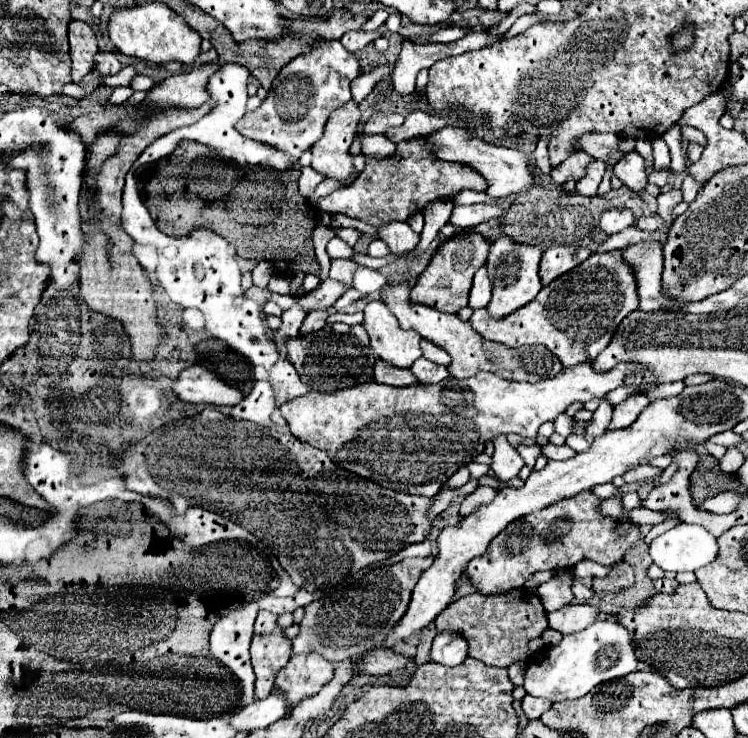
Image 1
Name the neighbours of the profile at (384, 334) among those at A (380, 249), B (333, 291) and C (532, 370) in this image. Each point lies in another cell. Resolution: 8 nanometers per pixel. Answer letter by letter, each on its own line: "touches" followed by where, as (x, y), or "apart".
A: apart
B: apart
C: touches (398, 321)

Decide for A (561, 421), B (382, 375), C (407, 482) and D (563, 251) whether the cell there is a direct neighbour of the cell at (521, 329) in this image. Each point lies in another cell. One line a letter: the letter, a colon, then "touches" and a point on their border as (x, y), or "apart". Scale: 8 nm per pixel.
A: apart
B: apart
C: touches (579, 364)
D: touches (568, 270)

